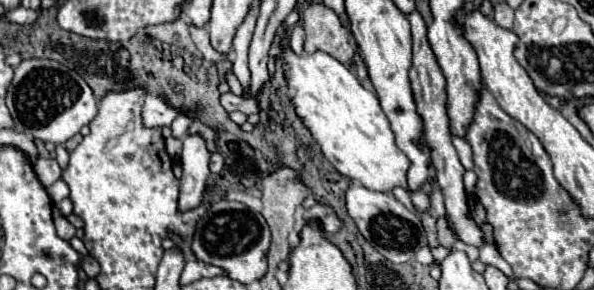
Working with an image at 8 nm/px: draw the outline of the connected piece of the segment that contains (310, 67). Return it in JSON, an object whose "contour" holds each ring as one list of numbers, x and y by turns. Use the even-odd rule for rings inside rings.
{"contour":[[286,38,280,40,280,62,284,68,284,78,288,88,294,88,292,96,292,106,298,114,298,118,304,122,304,126,312,132,312,138,318,142,322,148,322,154,328,158,328,162,344,176,350,180,358,180,370,190,378,192,390,192,394,186,404,186,406,188,406,170,410,168,410,160,402,154,402,150,394,142,394,132,390,130,388,118,380,108,378,96,370,90,366,90,358,78,336,58,330,54,316,50,314,54,304,54,296,56,288,44]]}

